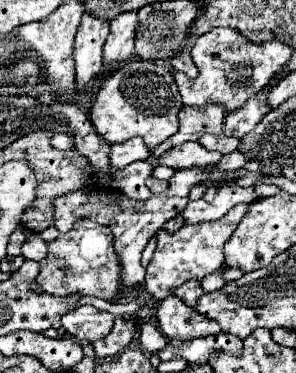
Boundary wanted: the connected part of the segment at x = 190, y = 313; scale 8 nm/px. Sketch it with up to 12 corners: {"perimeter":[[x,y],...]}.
{"perimeter":[[175,295],[159,303],[167,339],[189,341],[221,331]]}

